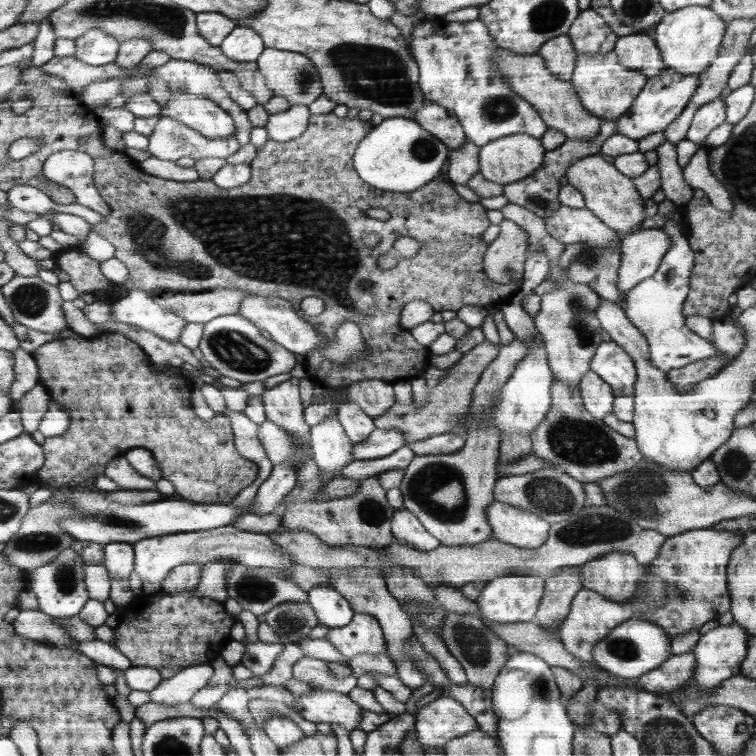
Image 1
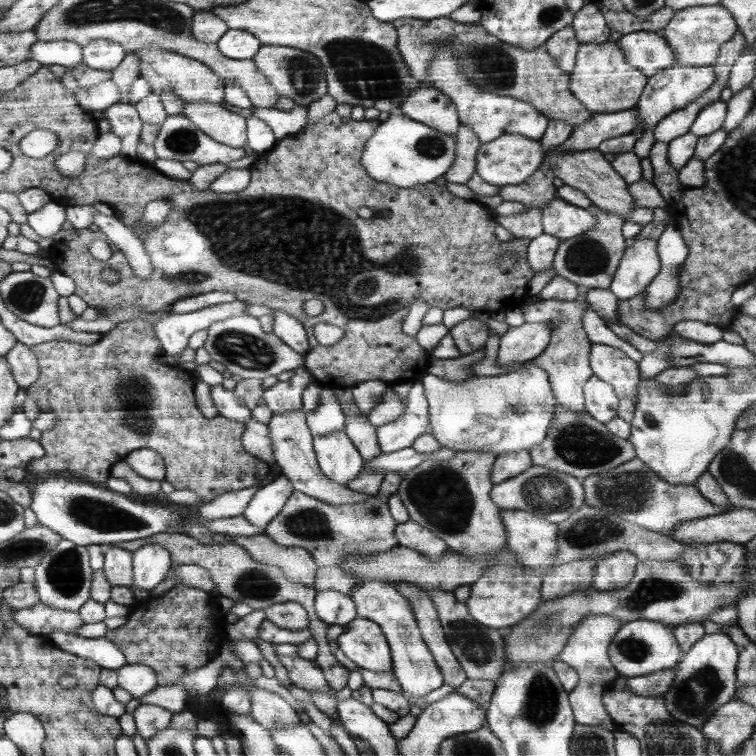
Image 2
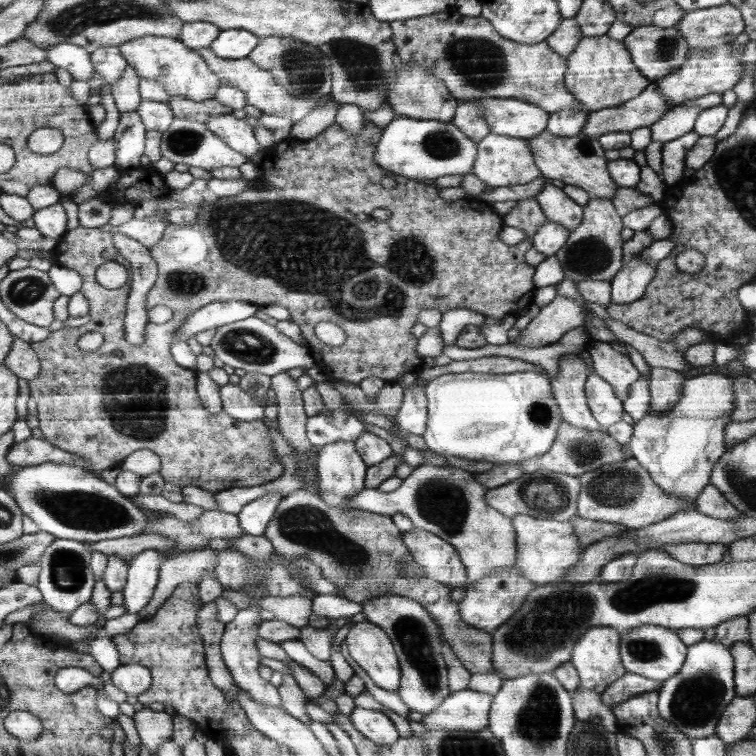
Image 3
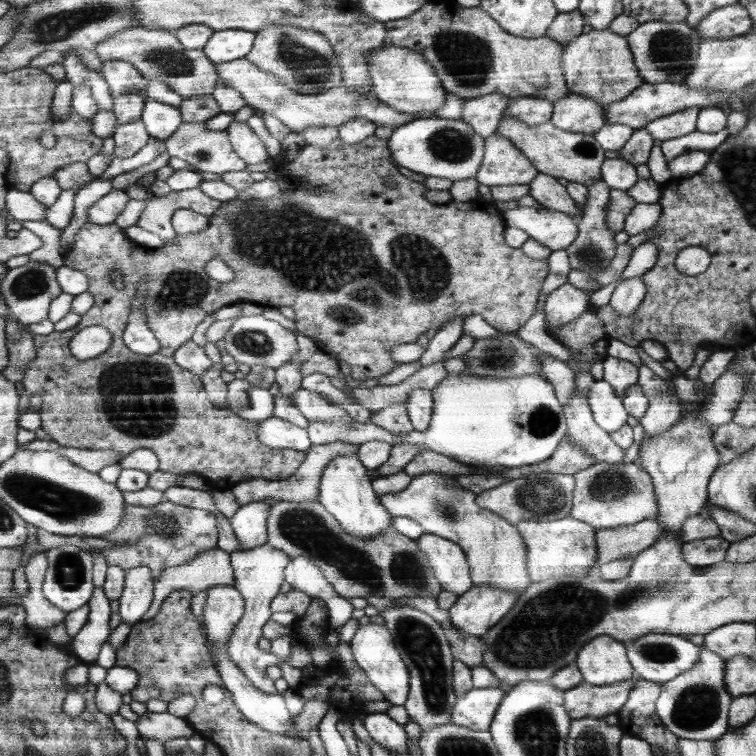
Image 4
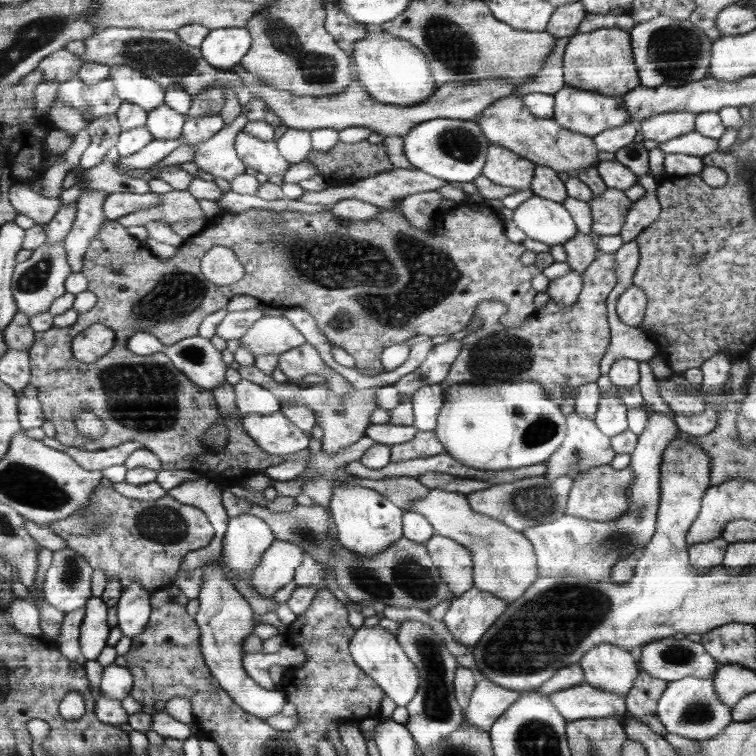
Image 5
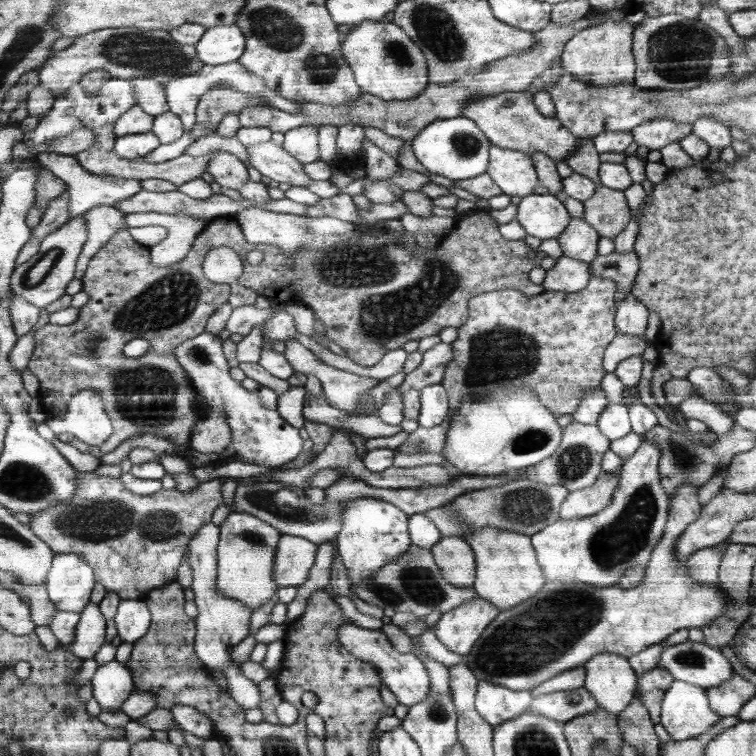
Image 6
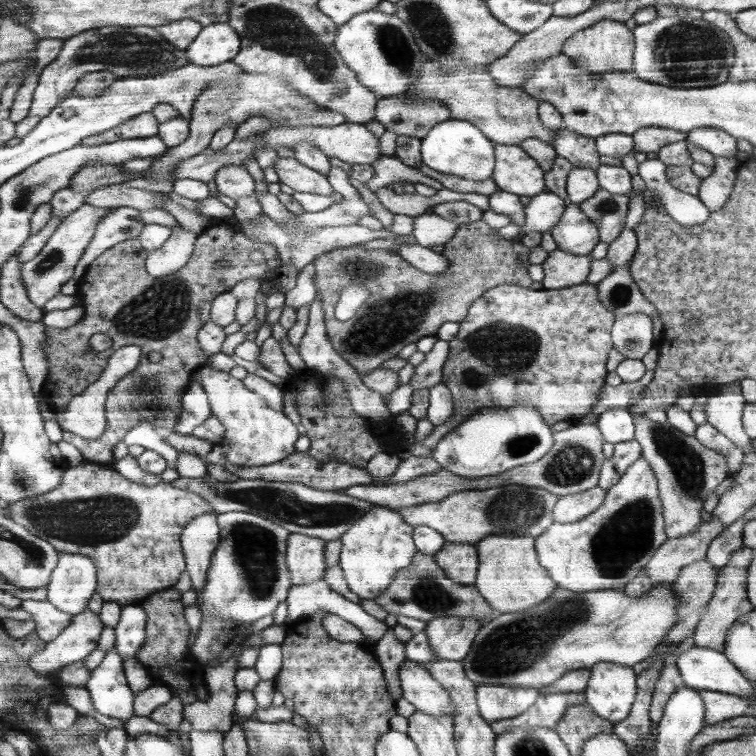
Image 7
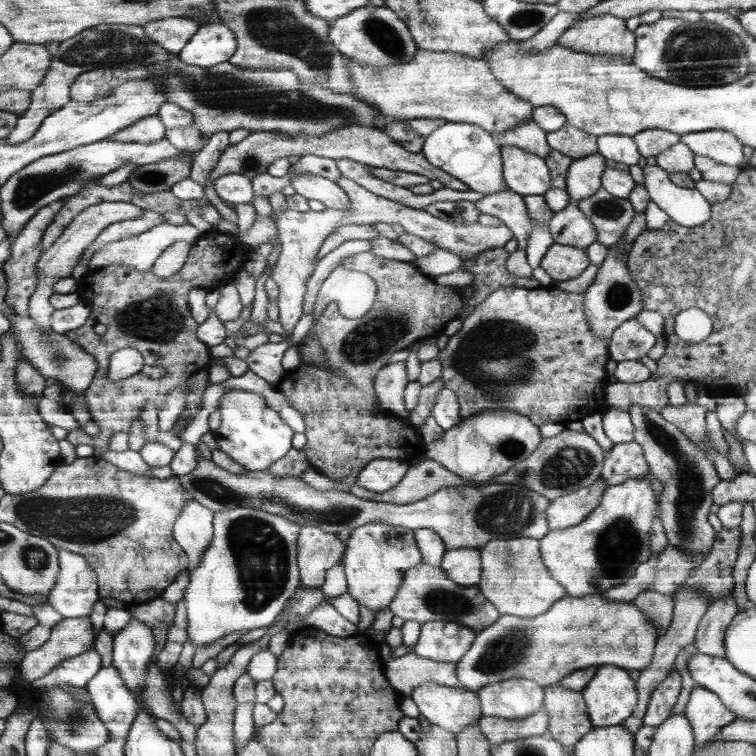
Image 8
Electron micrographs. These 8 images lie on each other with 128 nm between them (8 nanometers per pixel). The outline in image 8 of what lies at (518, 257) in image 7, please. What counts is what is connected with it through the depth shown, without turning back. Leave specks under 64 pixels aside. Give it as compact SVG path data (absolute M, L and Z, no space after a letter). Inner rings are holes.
M504 247L482 250L480 254L472 256L461 269L468 269L473 275L473 282L470 287L475 287L477 291L472 296L465 296L458 287L443 286L438 284L437 279L421 273L413 262L400 260L388 260L376 256L370 250L346 257L340 266L353 271L368 274L374 280L377 287L372 309L358 319L345 318L340 312L335 302L326 306L324 312L313 324L313 328L302 342L317 341L322 348L324 361L314 365L314 363L304 363L298 367L298 374L286 374L279 382L279 389L286 396L290 405L302 414L305 418L306 445L302 448L307 456L308 462L320 473L331 478L346 478L346 476L358 476L360 471L375 458L390 458L406 461L424 459L427 454L428 444L418 435L418 428L411 422L402 424L400 420L394 418L380 418L378 412L378 396L375 390L375 377L380 370L387 366L393 353L410 348L419 340L441 336L444 326L458 318L463 318L471 310L477 310L484 305L489 295L504 287L531 288L540 286L533 277L518 277L509 274L505 268L508 260L508 251Z

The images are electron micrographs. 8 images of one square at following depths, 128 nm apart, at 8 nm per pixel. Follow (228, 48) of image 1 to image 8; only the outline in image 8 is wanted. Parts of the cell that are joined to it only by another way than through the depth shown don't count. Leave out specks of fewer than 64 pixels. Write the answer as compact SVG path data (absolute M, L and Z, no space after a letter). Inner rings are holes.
M214 22L200 26L177 56L186 64L208 68L228 61L236 50L238 41L232 30L222 22Z

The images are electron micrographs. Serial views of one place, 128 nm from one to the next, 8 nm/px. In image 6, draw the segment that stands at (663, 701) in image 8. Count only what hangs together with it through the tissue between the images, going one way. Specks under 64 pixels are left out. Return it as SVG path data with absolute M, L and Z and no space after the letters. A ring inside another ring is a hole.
M658 666L638 679L635 697L638 697L642 705L648 709L648 715L654 724L661 722L663 698L674 681L674 675L671 675L664 667Z

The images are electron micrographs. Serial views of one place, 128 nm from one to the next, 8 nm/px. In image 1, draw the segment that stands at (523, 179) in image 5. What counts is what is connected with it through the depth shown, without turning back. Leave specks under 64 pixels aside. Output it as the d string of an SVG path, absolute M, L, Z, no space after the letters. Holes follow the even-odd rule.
M521 133L503 136L480 147L479 172L498 184L515 183L534 174L547 151L539 137Z

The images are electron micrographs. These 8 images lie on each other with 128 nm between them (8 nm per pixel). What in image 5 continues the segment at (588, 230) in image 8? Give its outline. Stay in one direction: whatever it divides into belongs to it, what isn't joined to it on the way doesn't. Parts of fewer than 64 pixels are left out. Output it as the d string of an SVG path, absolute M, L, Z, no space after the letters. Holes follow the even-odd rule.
M577 230L576 235L563 244L569 268L575 270L581 276L592 261L597 259L597 238L598 236L592 232L585 234Z

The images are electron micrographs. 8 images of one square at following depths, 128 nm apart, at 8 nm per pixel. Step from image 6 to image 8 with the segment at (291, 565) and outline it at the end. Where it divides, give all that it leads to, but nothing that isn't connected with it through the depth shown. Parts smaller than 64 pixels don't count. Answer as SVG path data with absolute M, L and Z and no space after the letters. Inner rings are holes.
M307 526L300 530L298 552L300 582L306 587L319 587L327 571L343 563L347 544L336 533Z

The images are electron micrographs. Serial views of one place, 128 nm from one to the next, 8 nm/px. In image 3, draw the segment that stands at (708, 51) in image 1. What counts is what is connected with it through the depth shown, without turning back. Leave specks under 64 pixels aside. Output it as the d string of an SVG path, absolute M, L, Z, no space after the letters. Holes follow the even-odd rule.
M732 3L686 11L675 26L691 49L700 50L732 43L746 28L743 12Z

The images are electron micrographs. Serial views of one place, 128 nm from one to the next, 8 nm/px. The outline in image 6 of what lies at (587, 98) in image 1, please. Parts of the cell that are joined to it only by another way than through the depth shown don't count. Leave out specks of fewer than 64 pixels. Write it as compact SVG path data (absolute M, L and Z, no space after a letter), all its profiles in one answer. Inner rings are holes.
M606 19L603 23L581 30L563 47L562 54L559 56L561 66L576 79L596 87L634 83L636 68L634 32L635 25L625 19L618 22Z

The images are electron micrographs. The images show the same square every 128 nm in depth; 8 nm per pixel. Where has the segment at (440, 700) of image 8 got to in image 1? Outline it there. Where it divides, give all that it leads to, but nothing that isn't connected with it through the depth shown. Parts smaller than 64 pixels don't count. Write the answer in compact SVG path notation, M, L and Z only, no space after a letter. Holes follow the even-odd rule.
M355 613L353 619L346 626L330 627L326 640L330 641L342 655L349 659L362 652L384 653L384 646L387 646L382 626L376 617L360 613Z

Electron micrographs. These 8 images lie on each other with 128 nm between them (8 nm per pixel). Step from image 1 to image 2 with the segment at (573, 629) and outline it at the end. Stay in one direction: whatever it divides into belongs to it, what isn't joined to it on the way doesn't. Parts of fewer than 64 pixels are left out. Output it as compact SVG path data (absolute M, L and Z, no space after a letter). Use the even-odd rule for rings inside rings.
M588 614L576 626L572 635L568 636L567 646L558 656L559 661L568 664L579 674L578 684L568 694L568 701L574 712L575 721L580 724L601 726L613 732L617 728L615 720L612 720L611 713L603 703L603 696L611 683L620 675L616 666L612 664L611 656L608 655L608 646L622 626L623 623L616 618L604 614Z

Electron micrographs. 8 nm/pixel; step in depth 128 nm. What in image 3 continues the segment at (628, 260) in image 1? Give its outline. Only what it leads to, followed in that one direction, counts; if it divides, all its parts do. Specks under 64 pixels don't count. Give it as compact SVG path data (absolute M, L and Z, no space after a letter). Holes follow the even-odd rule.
M634 256L629 264L623 265L611 280L611 305L626 305L642 299L652 281L655 266L642 263L640 256Z

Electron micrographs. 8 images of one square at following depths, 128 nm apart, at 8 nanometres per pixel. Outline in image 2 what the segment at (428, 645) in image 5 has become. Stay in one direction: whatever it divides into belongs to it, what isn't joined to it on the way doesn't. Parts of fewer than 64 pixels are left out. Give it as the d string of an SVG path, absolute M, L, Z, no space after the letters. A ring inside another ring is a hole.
M362 580L350 590L349 596L356 605L357 617L375 621L386 634L388 644L391 645L393 674L400 684L400 692L407 699L420 700L443 686L446 682L443 672L423 639L410 601L398 589L388 582Z

